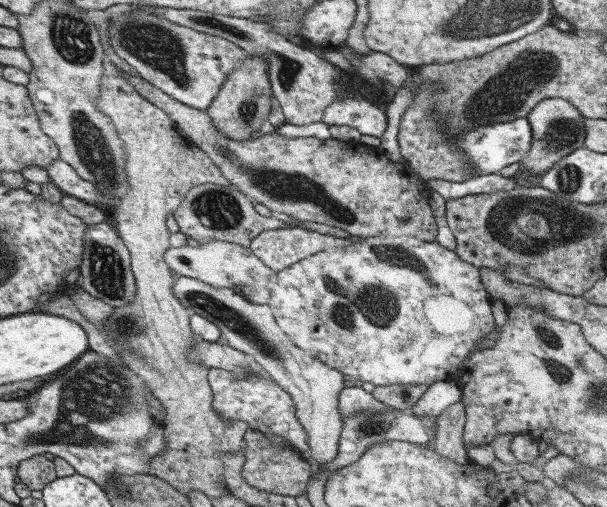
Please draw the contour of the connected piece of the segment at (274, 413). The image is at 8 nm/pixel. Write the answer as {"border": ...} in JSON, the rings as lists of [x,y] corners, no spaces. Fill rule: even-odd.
{"border":[[[211,368],[207,372],[207,384],[211,386],[213,392],[213,408],[217,414],[229,420],[243,420],[249,424],[249,430],[257,432],[271,432],[277,436],[283,436],[301,456],[309,456],[309,446],[307,446],[307,432],[295,418],[295,402],[291,396],[279,388],[275,382],[271,382],[265,374],[259,376],[249,376],[245,380],[233,380],[229,372]]]}

